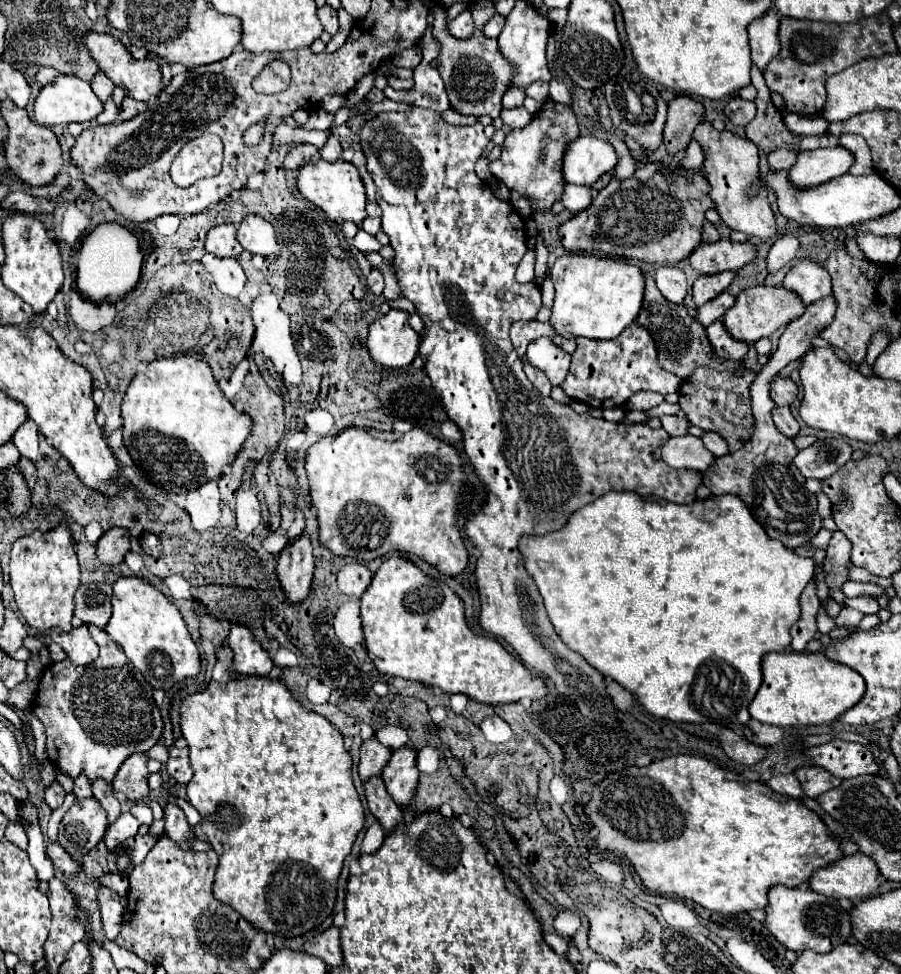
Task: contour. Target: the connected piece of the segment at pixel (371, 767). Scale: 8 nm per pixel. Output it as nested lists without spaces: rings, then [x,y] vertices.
[[[375,737],[369,741],[363,741],[361,745],[361,763],[359,763],[359,777],[365,783],[369,777],[381,775],[381,769],[387,765],[391,757],[391,751],[381,745]]]

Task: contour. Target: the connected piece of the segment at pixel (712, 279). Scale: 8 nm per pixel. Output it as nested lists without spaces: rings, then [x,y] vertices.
[[[723,271],[717,275],[701,275],[695,283],[693,283],[693,301],[695,305],[705,305],[707,301],[715,299],[719,293],[727,291],[727,287],[731,285],[731,281],[735,279],[735,273],[731,271]]]

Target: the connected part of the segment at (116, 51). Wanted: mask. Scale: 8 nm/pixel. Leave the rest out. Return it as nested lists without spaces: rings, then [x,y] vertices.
[[[89,31],[83,37],[85,47],[89,51],[89,55],[93,57],[93,61],[97,63],[97,67],[119,87],[123,87],[127,91],[129,97],[137,99],[137,101],[149,101],[151,97],[157,97],[159,91],[163,89],[163,77],[159,71],[159,63],[153,59],[143,59],[137,61],[133,59],[133,55],[129,53],[129,49],[121,43],[121,39],[113,37],[111,33],[97,33],[97,31]]]

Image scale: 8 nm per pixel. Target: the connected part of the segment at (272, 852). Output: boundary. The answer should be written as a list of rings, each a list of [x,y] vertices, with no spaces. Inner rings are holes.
[[[219,647],[217,649],[217,665],[211,673],[211,683],[205,687],[205,691],[189,695],[181,703],[181,729],[183,737],[189,745],[189,765],[193,769],[193,779],[187,785],[187,799],[189,803],[201,813],[203,833],[207,835],[211,847],[219,855],[219,865],[215,871],[213,881],[213,895],[217,901],[229,905],[237,913],[241,913],[243,919],[251,921],[251,925],[259,931],[281,935],[281,937],[299,937],[321,925],[333,911],[335,905],[335,891],[337,891],[337,879],[343,867],[345,857],[351,853],[353,843],[363,829],[363,805],[355,791],[353,779],[351,779],[351,755],[345,751],[343,735],[319,713],[307,711],[301,707],[291,691],[273,677],[231,677],[231,649]]]

